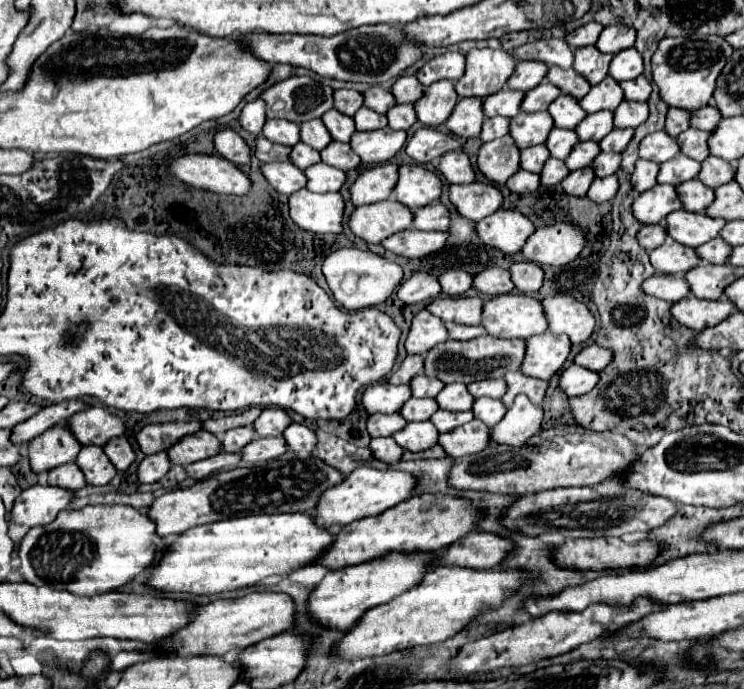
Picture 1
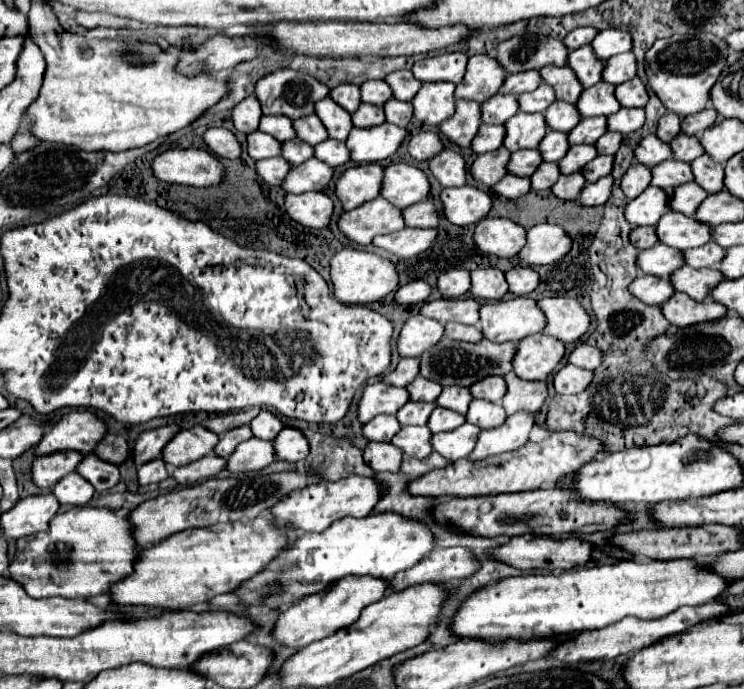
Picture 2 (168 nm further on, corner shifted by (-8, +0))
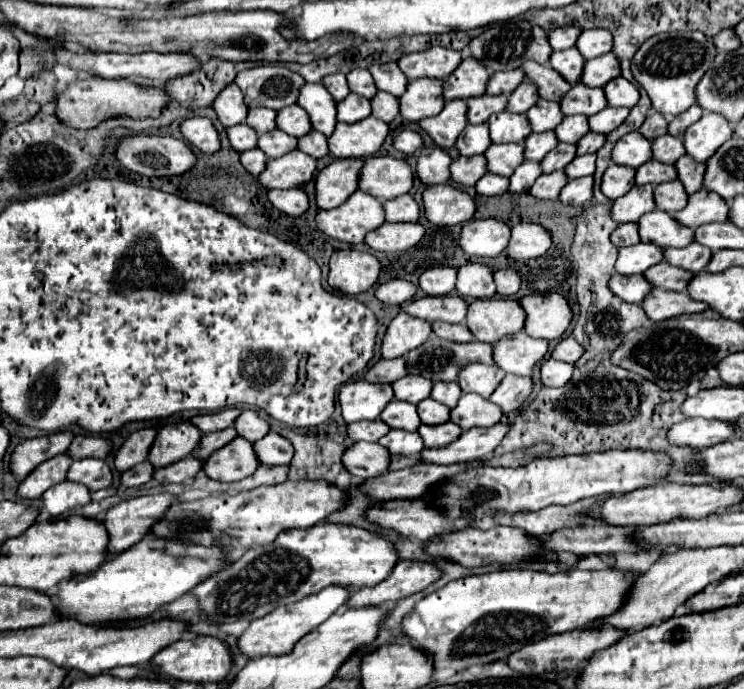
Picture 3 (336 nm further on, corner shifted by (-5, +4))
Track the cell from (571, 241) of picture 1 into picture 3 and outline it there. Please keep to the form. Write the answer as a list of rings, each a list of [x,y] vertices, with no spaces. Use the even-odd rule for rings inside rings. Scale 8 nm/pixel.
[[[519,223],[511,229],[511,241],[507,253],[515,261],[537,259],[545,255],[551,245],[553,245],[551,233],[545,227],[537,223]]]

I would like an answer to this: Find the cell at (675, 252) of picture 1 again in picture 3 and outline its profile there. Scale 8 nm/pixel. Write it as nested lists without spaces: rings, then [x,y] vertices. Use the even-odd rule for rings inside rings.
[[[639,243],[633,247],[625,247],[619,251],[619,259],[615,263],[615,271],[623,275],[635,275],[635,273],[645,273],[649,267],[655,263],[661,263],[663,249],[653,245],[653,243]]]

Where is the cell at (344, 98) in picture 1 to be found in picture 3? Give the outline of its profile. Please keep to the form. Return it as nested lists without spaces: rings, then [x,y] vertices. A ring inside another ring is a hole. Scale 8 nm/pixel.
[[[337,73],[337,75],[327,75],[325,79],[323,79],[323,85],[325,85],[325,89],[333,95],[333,99],[339,103],[339,101],[343,101],[351,91],[349,91],[349,85],[347,85],[347,79],[345,79],[345,75],[343,73]]]

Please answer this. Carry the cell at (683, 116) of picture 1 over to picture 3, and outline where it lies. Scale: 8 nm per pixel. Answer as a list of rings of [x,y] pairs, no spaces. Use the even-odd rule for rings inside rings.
[[[653,111],[653,113],[649,113],[649,119],[645,119],[645,123],[641,125],[639,131],[641,131],[641,135],[645,135],[649,141],[653,141],[653,139],[665,135],[665,133],[667,133],[667,127],[669,127],[669,121],[667,121],[661,113]]]

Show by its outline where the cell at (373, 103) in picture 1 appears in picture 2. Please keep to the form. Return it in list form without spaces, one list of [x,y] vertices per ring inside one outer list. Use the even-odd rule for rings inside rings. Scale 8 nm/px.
[[[364,81],[360,85],[360,95],[362,95],[364,103],[372,103],[372,105],[382,107],[392,97],[392,91],[386,81]]]

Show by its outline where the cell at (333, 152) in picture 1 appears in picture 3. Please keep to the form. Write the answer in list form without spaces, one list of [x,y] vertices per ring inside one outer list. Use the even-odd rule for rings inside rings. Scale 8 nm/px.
[[[311,131],[309,135],[299,139],[299,149],[307,155],[311,155],[313,159],[321,159],[325,155],[329,155],[329,145],[327,145],[327,137],[321,135],[319,131]]]

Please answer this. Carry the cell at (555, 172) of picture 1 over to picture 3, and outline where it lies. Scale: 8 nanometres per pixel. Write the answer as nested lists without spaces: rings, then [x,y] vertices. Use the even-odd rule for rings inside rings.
[[[533,161],[521,163],[521,167],[517,167],[517,171],[509,177],[509,191],[527,193],[531,185],[537,181],[537,177],[541,177],[541,173],[543,173],[541,163],[533,163]]]

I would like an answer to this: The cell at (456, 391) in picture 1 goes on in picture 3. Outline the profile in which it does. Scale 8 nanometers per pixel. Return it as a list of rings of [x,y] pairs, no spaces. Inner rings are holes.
[[[435,383],[431,397],[443,405],[447,405],[449,409],[453,409],[461,397],[461,387],[459,383]]]

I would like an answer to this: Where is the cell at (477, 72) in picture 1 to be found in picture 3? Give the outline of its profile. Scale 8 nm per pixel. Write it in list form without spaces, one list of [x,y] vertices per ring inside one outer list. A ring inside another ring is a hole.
[[[465,57],[461,65],[447,77],[443,85],[443,95],[447,101],[451,99],[469,99],[485,95],[489,81],[489,73],[485,65],[475,57]]]

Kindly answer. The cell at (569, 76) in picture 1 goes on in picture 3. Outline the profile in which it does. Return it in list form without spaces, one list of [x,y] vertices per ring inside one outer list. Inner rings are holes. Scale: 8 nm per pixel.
[[[525,63],[523,71],[527,79],[531,79],[539,87],[539,95],[547,101],[561,101],[563,95],[571,89],[571,85],[561,75],[557,75],[557,71],[551,65]]]

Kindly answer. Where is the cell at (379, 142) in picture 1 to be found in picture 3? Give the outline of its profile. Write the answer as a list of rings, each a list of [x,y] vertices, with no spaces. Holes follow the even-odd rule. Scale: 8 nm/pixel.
[[[373,115],[367,119],[361,119],[357,123],[351,123],[351,125],[349,123],[337,123],[335,133],[329,137],[329,151],[335,157],[359,157],[359,159],[371,157],[381,149],[387,135],[389,135],[389,125],[385,121],[373,117]]]

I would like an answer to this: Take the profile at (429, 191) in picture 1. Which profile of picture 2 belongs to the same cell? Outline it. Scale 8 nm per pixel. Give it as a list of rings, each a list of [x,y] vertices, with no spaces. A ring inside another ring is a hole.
[[[390,163],[388,167],[384,167],[380,189],[380,197],[390,201],[398,209],[406,209],[412,203],[428,199],[430,183],[418,167],[412,167],[408,163]]]

